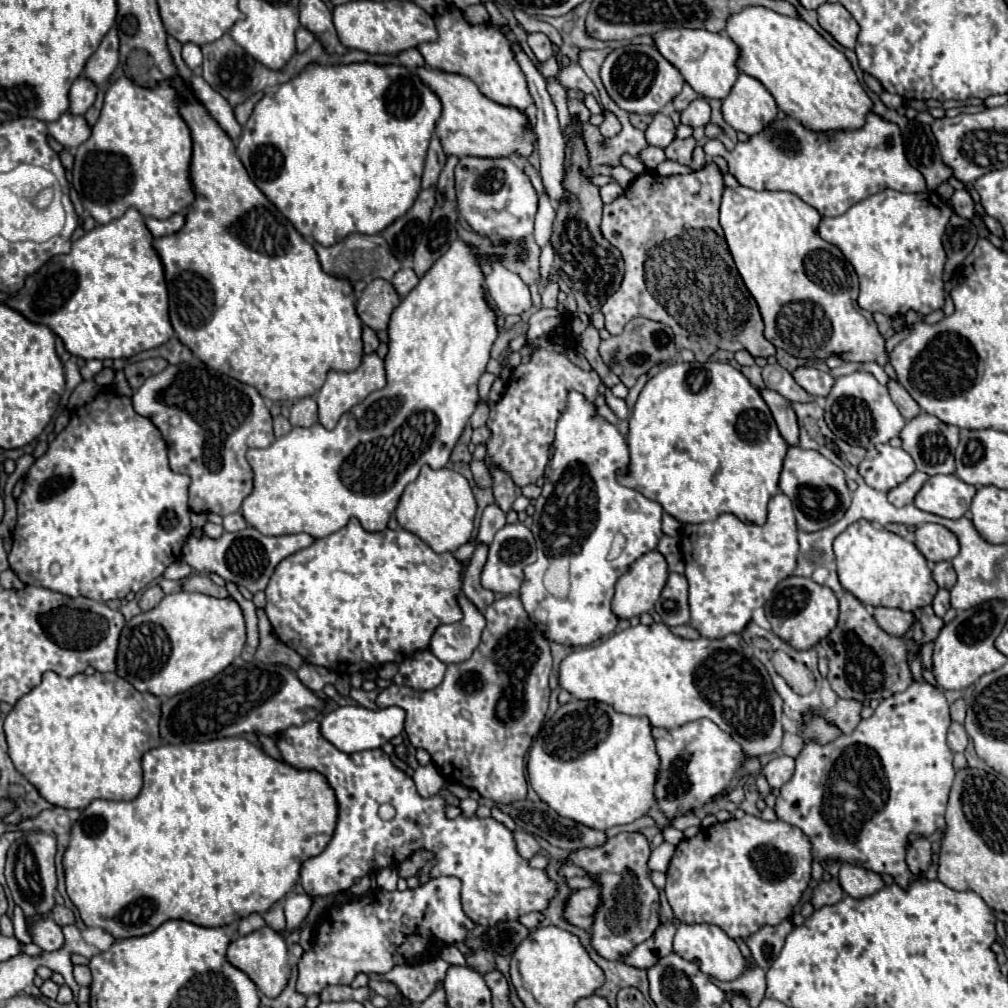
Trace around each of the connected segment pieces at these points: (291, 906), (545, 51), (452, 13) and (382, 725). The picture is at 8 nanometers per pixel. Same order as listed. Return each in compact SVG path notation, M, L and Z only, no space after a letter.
M289 894L285 899L285 930L293 931L300 927L312 906L312 899L307 894Z
M540 31L528 33L528 45L530 45L532 53L536 55L536 59L538 59L540 63L544 63L544 61L554 53L550 39L548 39L544 33L540 33Z
M448 7L442 15L434 17L438 39L436 41L426 41L418 45L416 49L432 69L448 71L448 73L458 73L466 75L472 79L478 89L492 101L506 105L506 107L516 107L520 111L526 111L530 107L532 95L526 85L526 75L522 73L518 61L514 61L514 51L510 41L496 29L492 23L482 23L482 25L470 25L464 19L464 13L458 7Z
M346 705L346 707L338 707L332 713L328 713L320 721L320 729L322 729L322 735L332 745L336 745L340 751L356 753L356 751L382 747L384 743L400 735L404 731L404 719L406 719L406 711L396 705L386 707L386 709L368 709L360 705Z

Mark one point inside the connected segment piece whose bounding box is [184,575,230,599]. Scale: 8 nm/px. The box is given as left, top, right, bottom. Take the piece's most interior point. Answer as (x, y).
(203, 583)

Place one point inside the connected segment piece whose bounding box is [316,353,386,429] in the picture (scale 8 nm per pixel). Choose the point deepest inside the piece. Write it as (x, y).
(342, 391)

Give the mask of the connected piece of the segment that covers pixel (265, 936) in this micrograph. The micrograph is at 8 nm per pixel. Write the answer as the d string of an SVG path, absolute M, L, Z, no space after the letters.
M262 927L258 931L252 931L250 935L234 939L228 947L228 961L234 967L248 973L250 979L258 985L258 989L270 999L276 999L284 991L284 987L288 985L290 975L292 975L292 969L290 969L290 963L288 963L286 941L284 941L282 935L278 935L270 927Z

